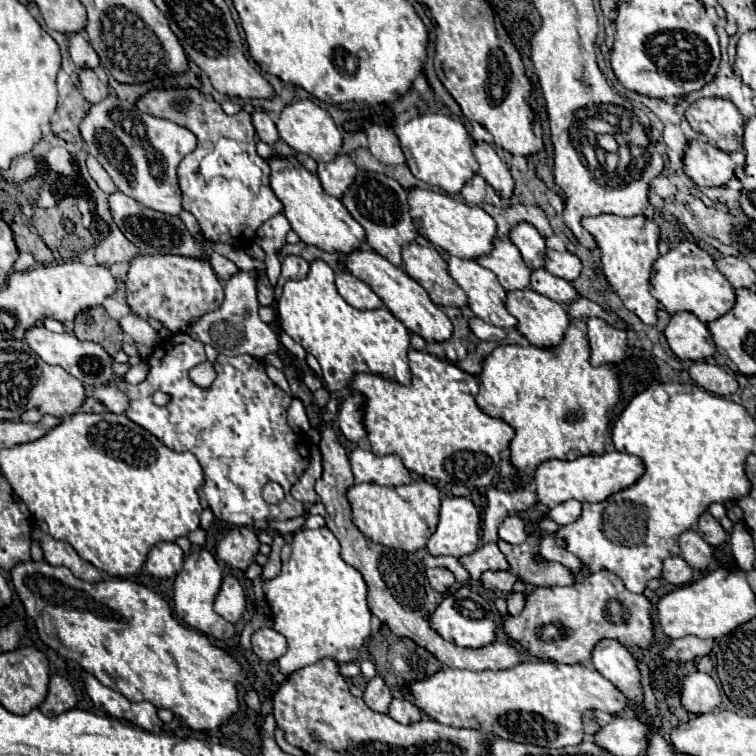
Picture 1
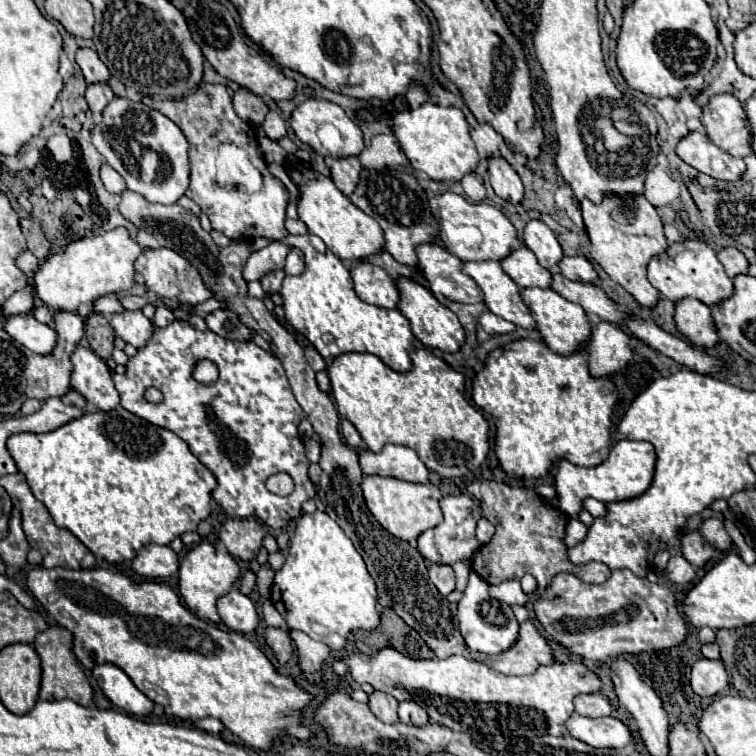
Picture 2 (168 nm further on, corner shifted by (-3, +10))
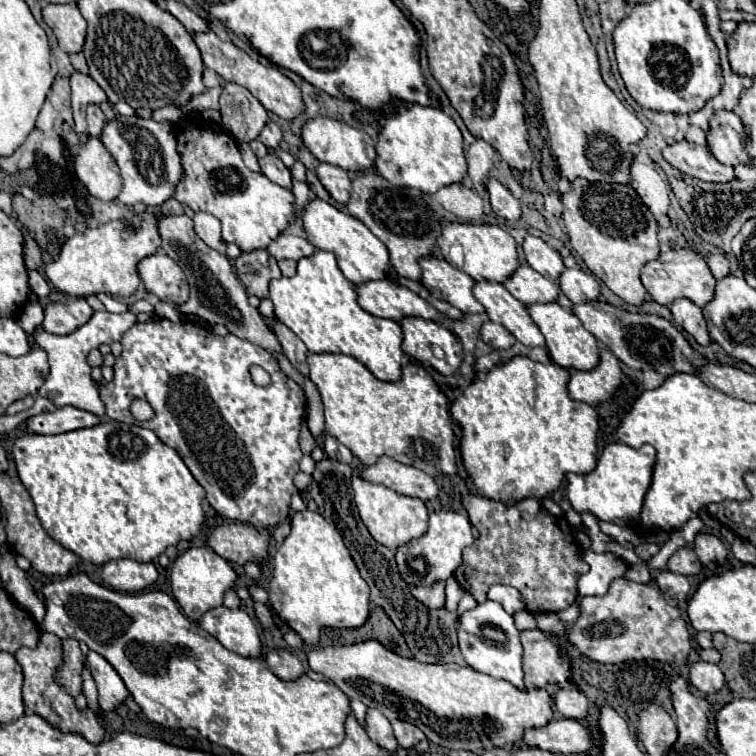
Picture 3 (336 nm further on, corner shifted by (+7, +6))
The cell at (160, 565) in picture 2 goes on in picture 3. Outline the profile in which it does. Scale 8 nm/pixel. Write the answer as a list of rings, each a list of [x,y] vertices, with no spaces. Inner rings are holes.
[[[120,558],[102,564],[102,580],[120,592],[140,592],[154,584],[156,578],[158,568],[152,562],[140,564],[130,558]]]

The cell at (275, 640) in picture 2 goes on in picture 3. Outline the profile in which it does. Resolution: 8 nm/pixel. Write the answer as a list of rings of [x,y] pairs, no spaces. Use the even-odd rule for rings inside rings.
[[[272,650],[264,660],[270,672],[274,672],[280,680],[296,680],[304,674],[302,662],[288,650]]]

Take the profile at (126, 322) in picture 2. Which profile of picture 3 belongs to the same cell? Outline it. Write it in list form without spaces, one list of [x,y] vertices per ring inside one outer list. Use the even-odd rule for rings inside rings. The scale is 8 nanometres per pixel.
[[[104,310],[104,312],[94,312],[92,318],[84,326],[80,326],[74,332],[64,334],[64,336],[50,334],[42,326],[34,328],[32,338],[34,338],[34,342],[40,348],[46,350],[48,364],[50,364],[50,374],[46,376],[44,384],[38,388],[38,396],[50,400],[56,408],[74,406],[74,408],[92,412],[92,414],[96,414],[100,418],[106,418],[106,414],[104,414],[104,402],[100,400],[98,388],[96,388],[96,384],[90,378],[90,366],[86,362],[86,356],[88,356],[90,350],[98,348],[100,344],[112,344],[114,340],[120,340],[118,336],[122,336],[134,322],[136,322],[136,316],[130,314],[130,312],[110,314],[110,312]]]

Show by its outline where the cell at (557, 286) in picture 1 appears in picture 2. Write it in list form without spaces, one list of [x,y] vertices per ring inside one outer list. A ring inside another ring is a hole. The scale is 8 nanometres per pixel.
[[[560,272],[552,274],[552,284],[550,288],[554,292],[558,292],[560,296],[564,296],[566,300],[580,304],[586,312],[592,312],[596,316],[600,316],[606,322],[612,324],[622,324],[626,314],[620,312],[616,308],[616,304],[604,294],[602,288],[598,288],[596,284],[586,284],[586,282],[574,282],[568,280],[566,276],[562,276]]]

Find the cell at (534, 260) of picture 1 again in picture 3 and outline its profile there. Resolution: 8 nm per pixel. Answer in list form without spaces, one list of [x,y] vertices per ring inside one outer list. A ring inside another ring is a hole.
[[[526,236],[524,254],[526,262],[548,280],[558,280],[560,274],[564,272],[562,256],[554,248],[550,248],[542,238]]]

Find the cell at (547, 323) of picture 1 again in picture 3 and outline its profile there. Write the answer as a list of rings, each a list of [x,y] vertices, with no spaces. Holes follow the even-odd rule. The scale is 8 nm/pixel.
[[[556,302],[532,304],[532,306],[528,306],[528,312],[546,338],[546,346],[548,346],[552,362],[556,362],[562,368],[574,368],[574,370],[592,370],[598,366],[598,362],[600,362],[598,342],[572,312],[560,308]]]

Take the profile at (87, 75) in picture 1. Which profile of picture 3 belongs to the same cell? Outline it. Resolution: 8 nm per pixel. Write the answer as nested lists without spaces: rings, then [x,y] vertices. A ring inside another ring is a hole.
[[[88,106],[86,120],[88,120],[88,132],[90,132],[90,136],[96,136],[98,138],[102,134],[104,124],[106,124],[106,118],[104,118],[102,110],[98,106]]]

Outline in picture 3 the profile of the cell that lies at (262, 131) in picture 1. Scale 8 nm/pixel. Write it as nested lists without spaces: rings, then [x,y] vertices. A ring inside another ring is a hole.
[[[268,122],[264,126],[264,130],[260,132],[258,140],[266,146],[266,148],[278,148],[280,142],[282,142],[282,130],[274,124],[274,122]]]

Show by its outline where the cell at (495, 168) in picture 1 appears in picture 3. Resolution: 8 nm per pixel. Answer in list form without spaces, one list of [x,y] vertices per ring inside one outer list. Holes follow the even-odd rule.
[[[498,180],[488,182],[488,194],[490,194],[490,204],[492,210],[496,212],[498,218],[502,218],[508,226],[512,226],[516,220],[520,220],[520,202],[510,194],[506,186],[502,186]]]

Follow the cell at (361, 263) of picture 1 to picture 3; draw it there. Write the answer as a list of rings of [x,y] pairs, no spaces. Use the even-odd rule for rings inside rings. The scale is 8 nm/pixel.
[[[404,318],[400,326],[404,332],[402,350],[410,358],[418,360],[424,366],[432,366],[436,372],[444,376],[450,376],[460,368],[464,358],[462,346],[460,340],[446,326],[422,318]],[[428,344],[438,344],[446,352],[446,358],[444,360],[434,358],[432,352],[428,350]]]

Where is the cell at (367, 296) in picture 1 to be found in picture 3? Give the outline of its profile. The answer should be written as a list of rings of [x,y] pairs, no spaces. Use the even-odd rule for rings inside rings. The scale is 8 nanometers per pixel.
[[[392,280],[366,282],[362,286],[356,286],[356,292],[358,304],[372,316],[390,318],[394,322],[402,322],[406,316],[416,316],[434,322],[444,320],[444,314],[438,312],[430,302]]]

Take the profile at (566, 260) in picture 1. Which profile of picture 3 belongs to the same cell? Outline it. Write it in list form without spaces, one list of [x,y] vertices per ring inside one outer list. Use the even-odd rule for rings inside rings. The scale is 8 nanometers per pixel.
[[[566,268],[558,278],[560,290],[564,296],[570,298],[572,304],[584,302],[598,302],[600,296],[600,282],[596,276],[580,270],[580,268]]]

